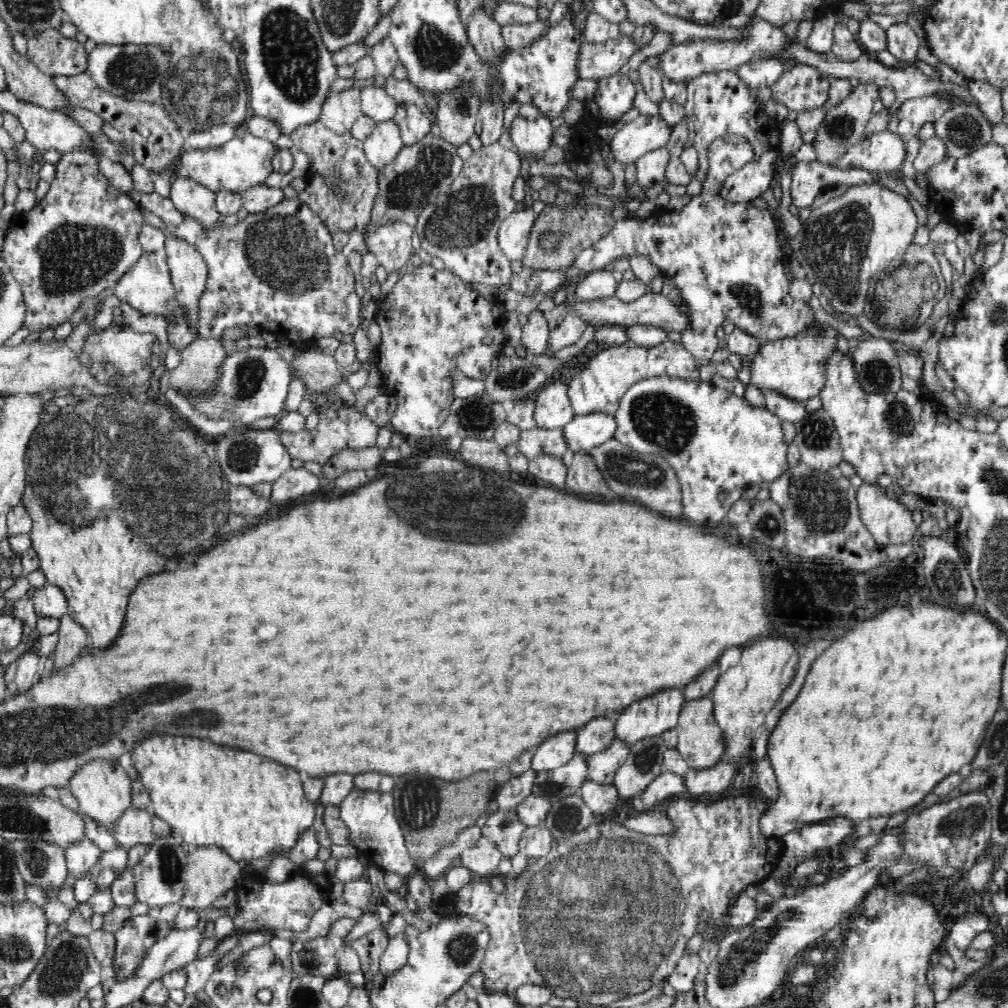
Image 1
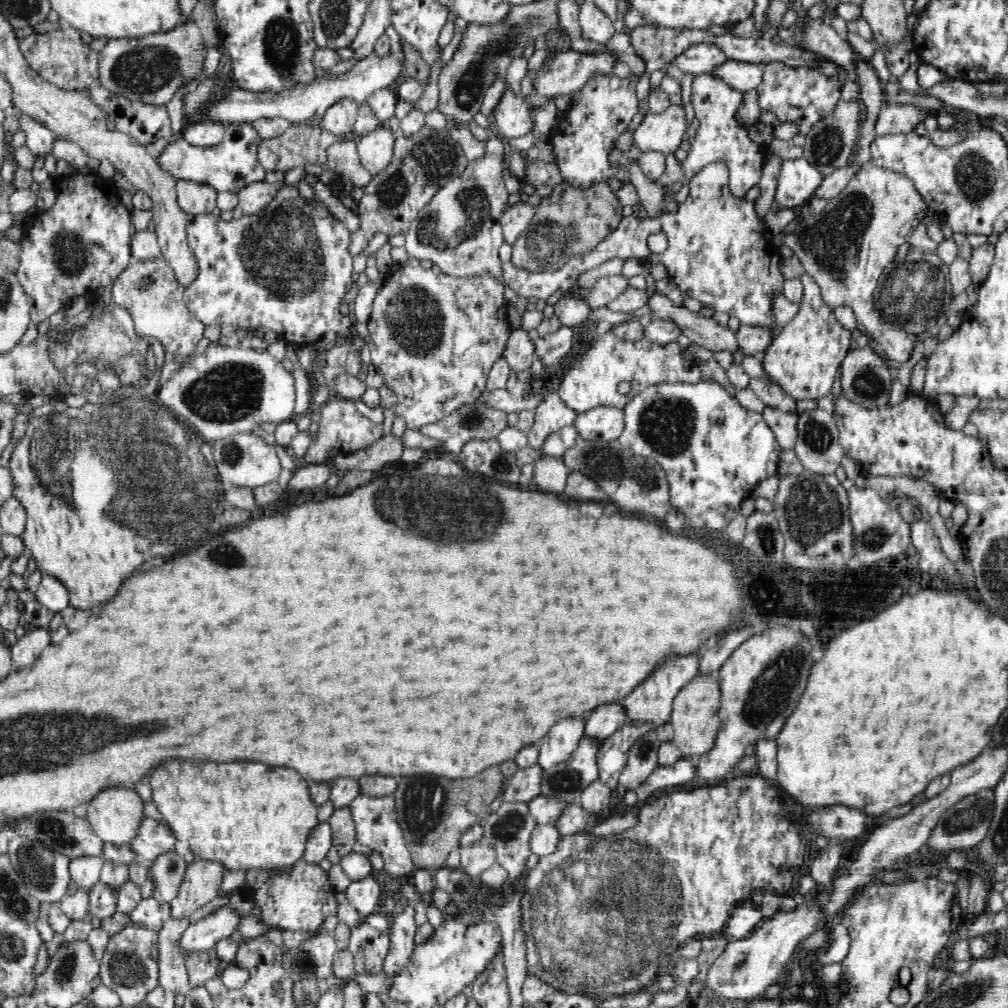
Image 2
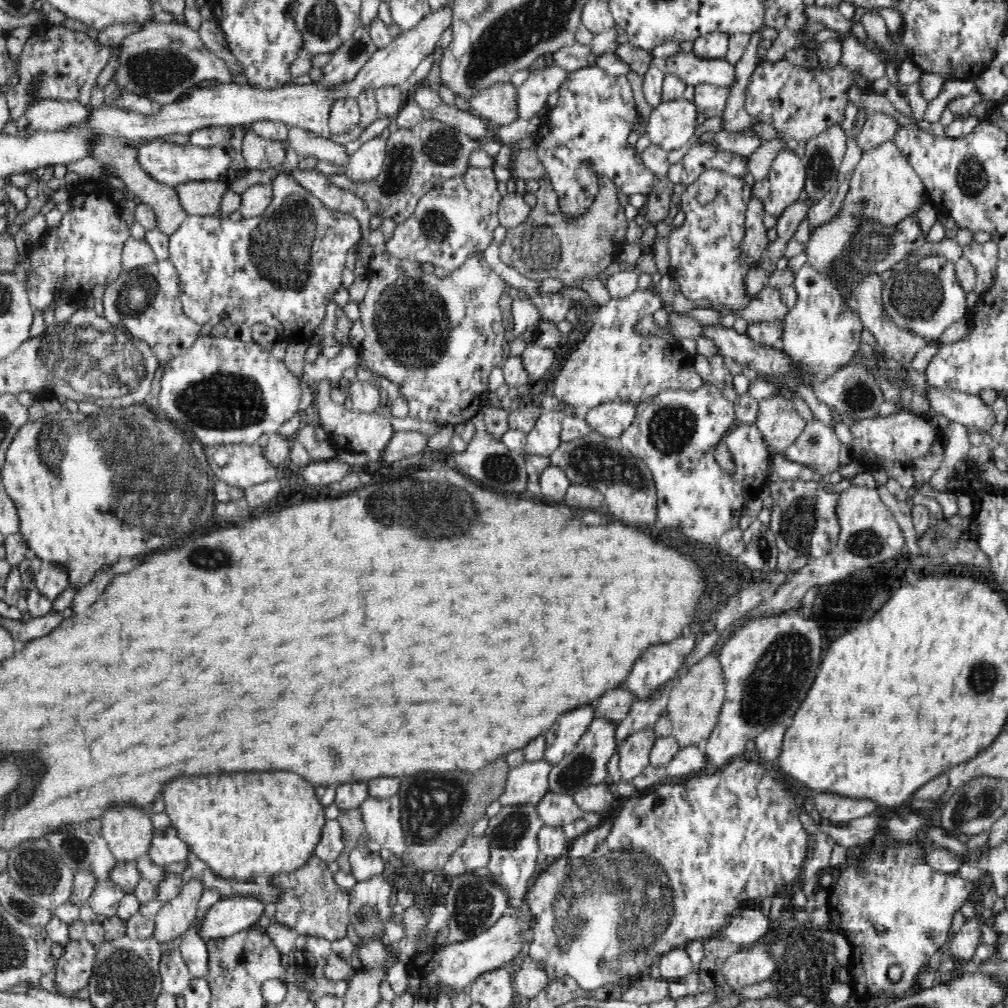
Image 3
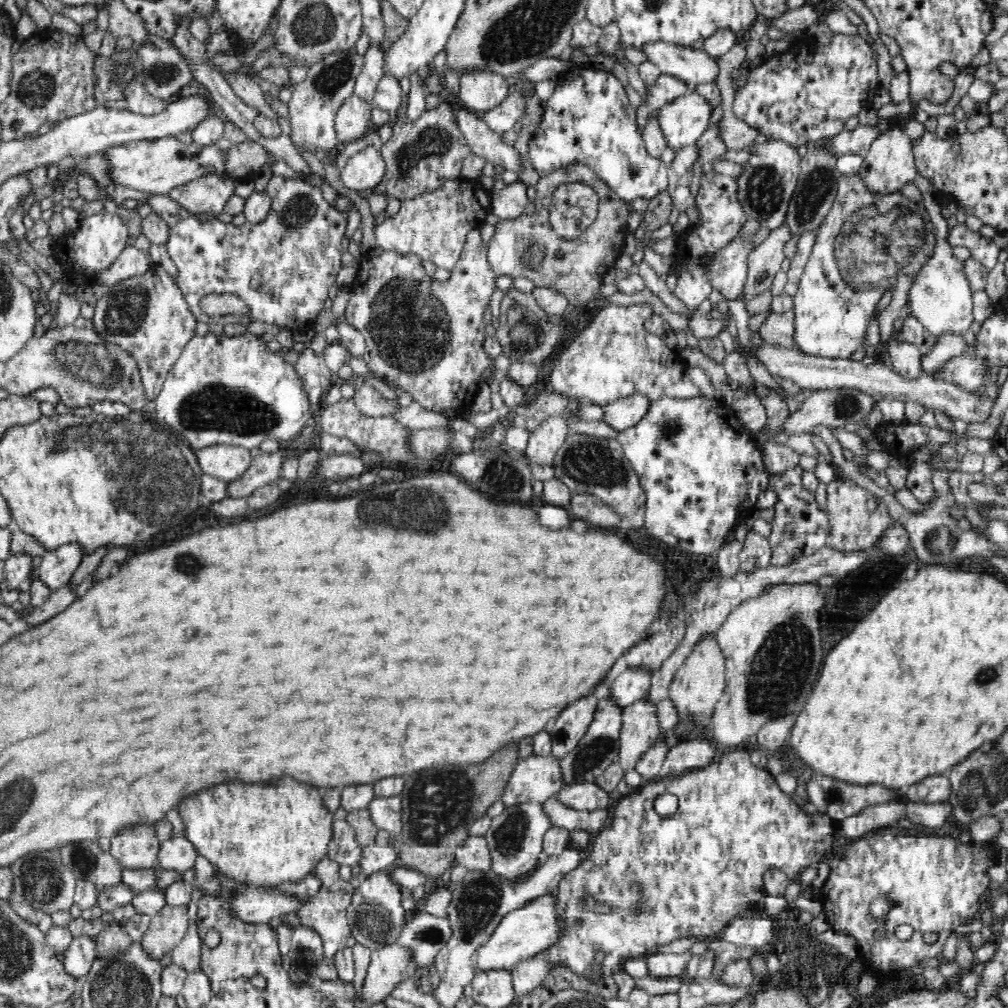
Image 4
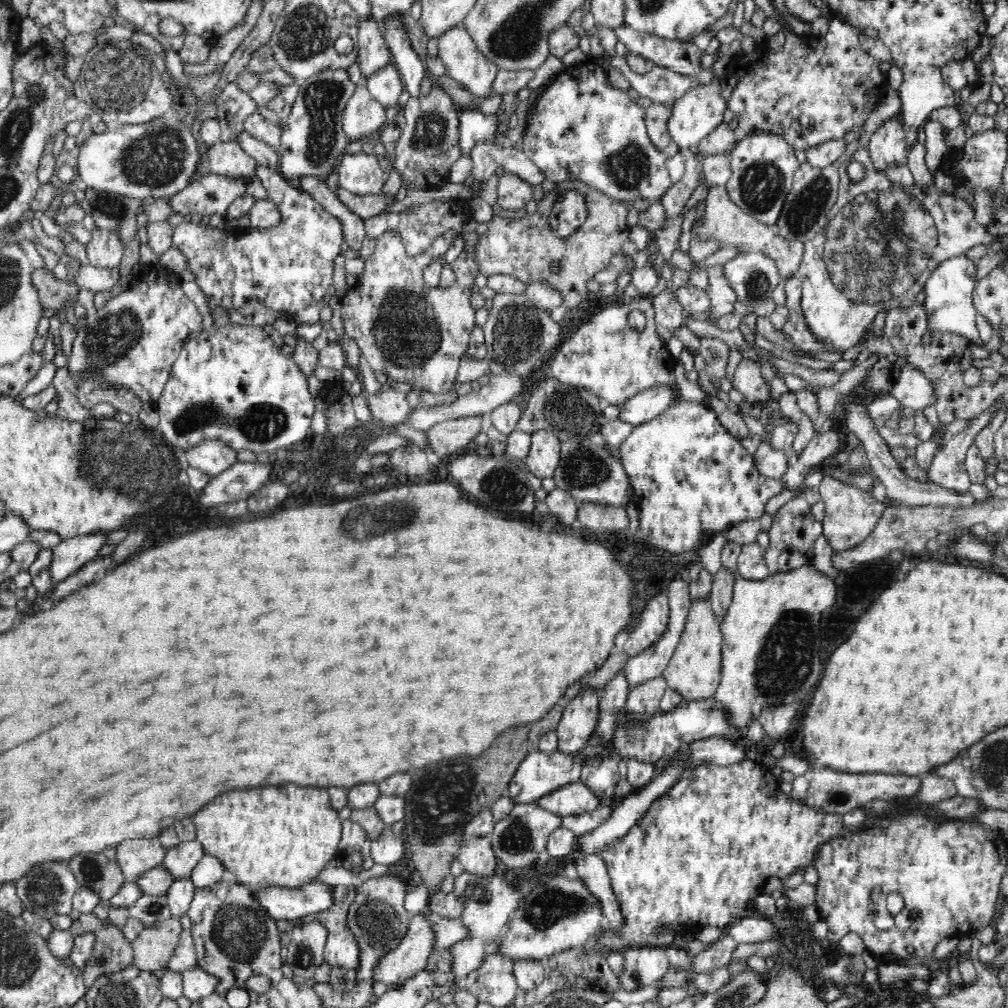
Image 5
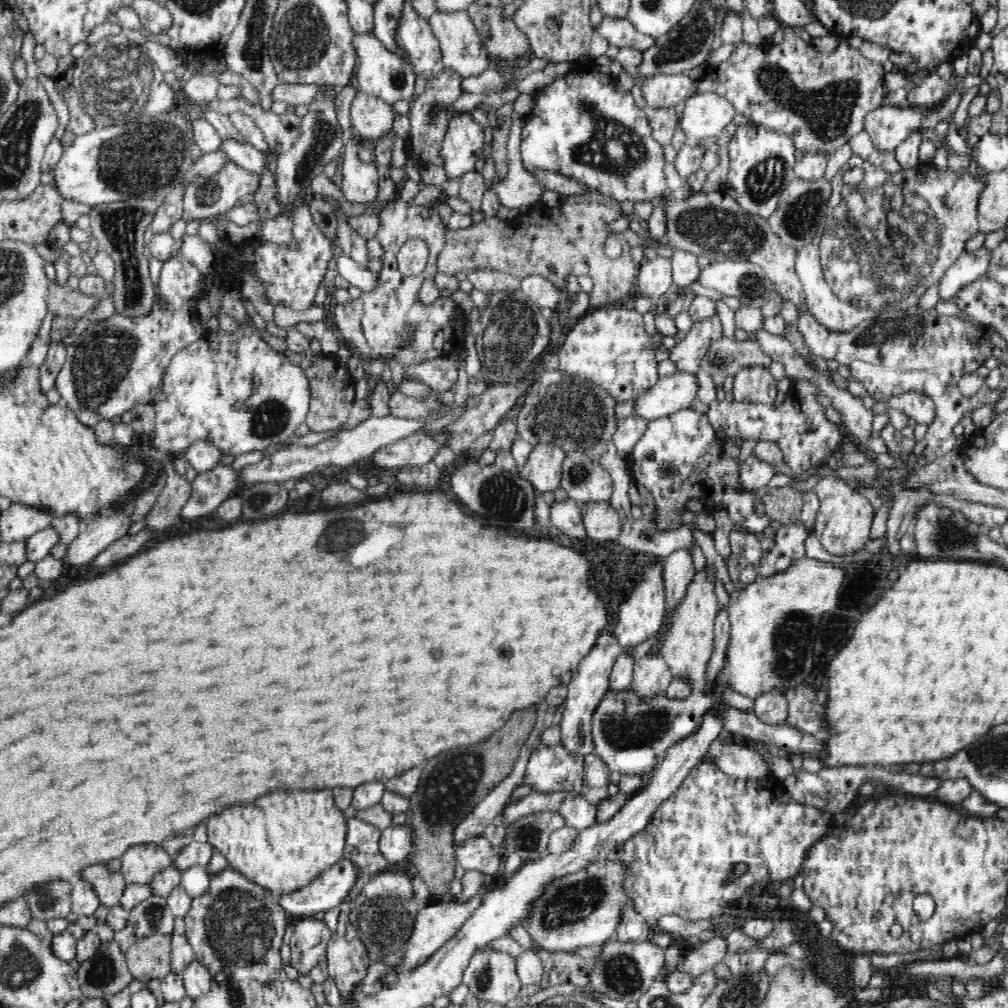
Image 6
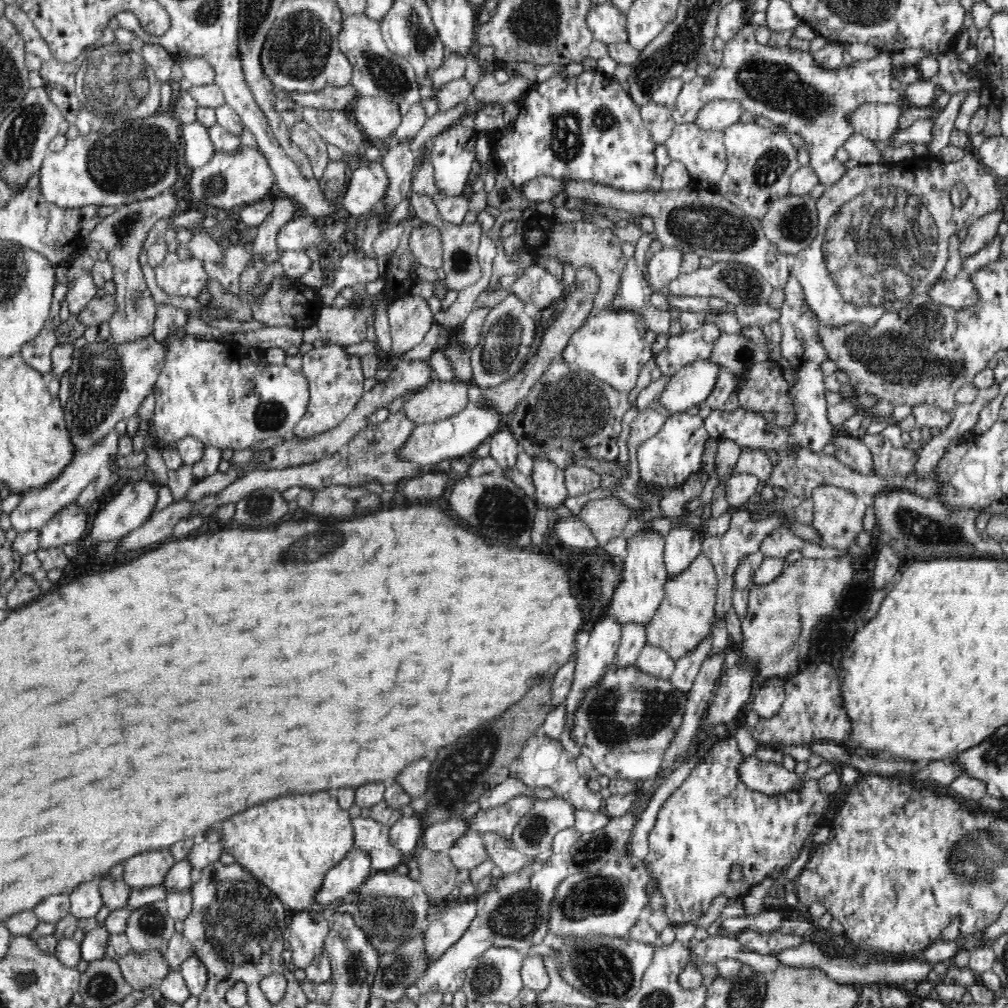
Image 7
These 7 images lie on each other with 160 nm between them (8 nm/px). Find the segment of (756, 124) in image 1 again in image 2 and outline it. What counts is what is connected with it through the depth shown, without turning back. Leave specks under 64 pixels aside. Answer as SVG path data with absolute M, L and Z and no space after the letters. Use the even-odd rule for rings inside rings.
M712 73L694 77L691 87L691 102L700 125L688 154L682 160L682 169L686 175L683 182L690 182L690 179L710 161L724 159L728 163L730 192L736 198L742 199L751 186L760 182L764 162L770 158L772 147L756 143L750 137L750 129L736 117L745 92L730 87L722 77Z

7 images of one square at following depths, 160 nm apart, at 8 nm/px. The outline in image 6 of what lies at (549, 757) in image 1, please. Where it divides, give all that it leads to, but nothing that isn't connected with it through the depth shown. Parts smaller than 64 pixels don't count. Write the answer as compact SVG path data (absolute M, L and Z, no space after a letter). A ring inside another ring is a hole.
M616 642L613 645L602 646L598 644L590 650L590 654L578 666L578 672L573 675L572 682L567 686L567 700L564 713L561 716L560 731L561 743L569 752L587 755L593 754L595 744L593 736L593 719L598 706L609 692L608 683L615 660L620 656L622 647Z

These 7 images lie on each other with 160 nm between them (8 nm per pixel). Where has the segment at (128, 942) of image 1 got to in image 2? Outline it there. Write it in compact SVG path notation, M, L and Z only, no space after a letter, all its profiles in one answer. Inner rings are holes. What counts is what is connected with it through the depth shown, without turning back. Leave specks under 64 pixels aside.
M134 922L111 936L106 952L100 959L100 979L102 985L116 992L122 1005L143 1004L150 990L159 985L158 938L160 931L148 929Z

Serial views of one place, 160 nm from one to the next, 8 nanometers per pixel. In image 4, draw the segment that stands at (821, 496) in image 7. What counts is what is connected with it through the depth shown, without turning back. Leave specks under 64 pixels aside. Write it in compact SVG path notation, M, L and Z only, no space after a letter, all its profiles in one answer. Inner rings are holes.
M840 478L831 481L827 485L826 492L827 513L832 527L828 546L840 552L863 552L863 554L876 550L878 542L894 526L895 520L888 511L888 506L874 492Z

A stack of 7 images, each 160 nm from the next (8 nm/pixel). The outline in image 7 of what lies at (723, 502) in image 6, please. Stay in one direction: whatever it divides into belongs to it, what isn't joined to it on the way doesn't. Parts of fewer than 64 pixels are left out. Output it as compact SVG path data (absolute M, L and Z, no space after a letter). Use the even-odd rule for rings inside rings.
M686 412L666 417L658 432L638 446L638 474L641 484L674 490L689 480L690 476L700 474L706 440L708 440L707 430L699 415L690 415Z

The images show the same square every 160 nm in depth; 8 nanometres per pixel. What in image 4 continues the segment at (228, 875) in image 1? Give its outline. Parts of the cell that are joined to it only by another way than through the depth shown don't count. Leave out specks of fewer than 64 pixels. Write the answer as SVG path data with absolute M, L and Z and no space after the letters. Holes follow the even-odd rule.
M166 904L152 917L141 943L152 957L161 959L166 953L172 953L176 944L184 938L188 924L187 904Z

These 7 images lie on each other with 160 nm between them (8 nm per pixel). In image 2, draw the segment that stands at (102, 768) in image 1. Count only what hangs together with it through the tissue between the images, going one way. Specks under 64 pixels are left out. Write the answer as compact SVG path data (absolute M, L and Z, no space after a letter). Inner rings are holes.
M106 786L86 802L87 821L91 830L104 843L117 847L126 845L138 834L139 822L144 818L143 801L134 788L129 786Z

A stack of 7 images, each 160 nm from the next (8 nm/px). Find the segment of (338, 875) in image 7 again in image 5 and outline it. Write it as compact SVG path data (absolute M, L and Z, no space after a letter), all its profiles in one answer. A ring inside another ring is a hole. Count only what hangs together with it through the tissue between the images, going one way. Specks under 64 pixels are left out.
M311 881L294 889L258 888L253 897L272 920L296 923L303 916L325 911L331 905L330 889L328 885Z

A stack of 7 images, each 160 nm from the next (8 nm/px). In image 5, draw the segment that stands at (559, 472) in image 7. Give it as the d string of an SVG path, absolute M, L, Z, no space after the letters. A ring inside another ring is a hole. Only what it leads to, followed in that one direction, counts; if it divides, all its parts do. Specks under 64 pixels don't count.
M542 429L531 434L531 445L523 464L538 478L552 478L561 457L561 437Z

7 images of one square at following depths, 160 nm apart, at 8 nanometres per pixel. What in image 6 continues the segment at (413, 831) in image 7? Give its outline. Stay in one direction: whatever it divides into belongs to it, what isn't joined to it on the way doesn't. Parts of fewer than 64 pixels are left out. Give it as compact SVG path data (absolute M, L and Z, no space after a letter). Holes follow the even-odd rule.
M391 824L381 832L379 846L380 854L388 864L398 864L406 860L413 848L411 826Z

